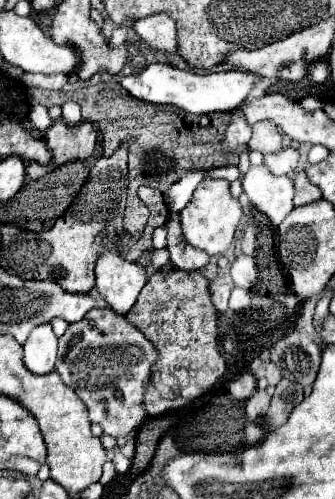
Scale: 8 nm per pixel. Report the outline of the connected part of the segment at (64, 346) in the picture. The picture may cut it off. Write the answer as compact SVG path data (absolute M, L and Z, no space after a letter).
M102 308L90 310L80 322L68 326L66 334L60 338L56 372L82 398L88 408L90 422L100 424L104 434L120 438L132 434L132 430L142 426L146 420L142 396L154 360L156 348L152 342L126 322L124 316L110 308Z

